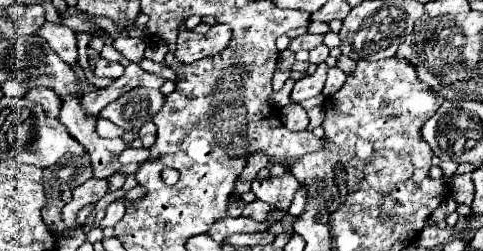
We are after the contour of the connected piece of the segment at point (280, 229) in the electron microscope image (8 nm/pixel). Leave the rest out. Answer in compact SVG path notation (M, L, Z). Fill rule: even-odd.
M287 213L287 217L283 217L283 221L279 221L279 223L271 225L271 229L269 229L269 231L273 231L273 235L281 235L281 233L289 233L289 235L293 235L293 233L295 233L293 223L295 223L295 217Z

